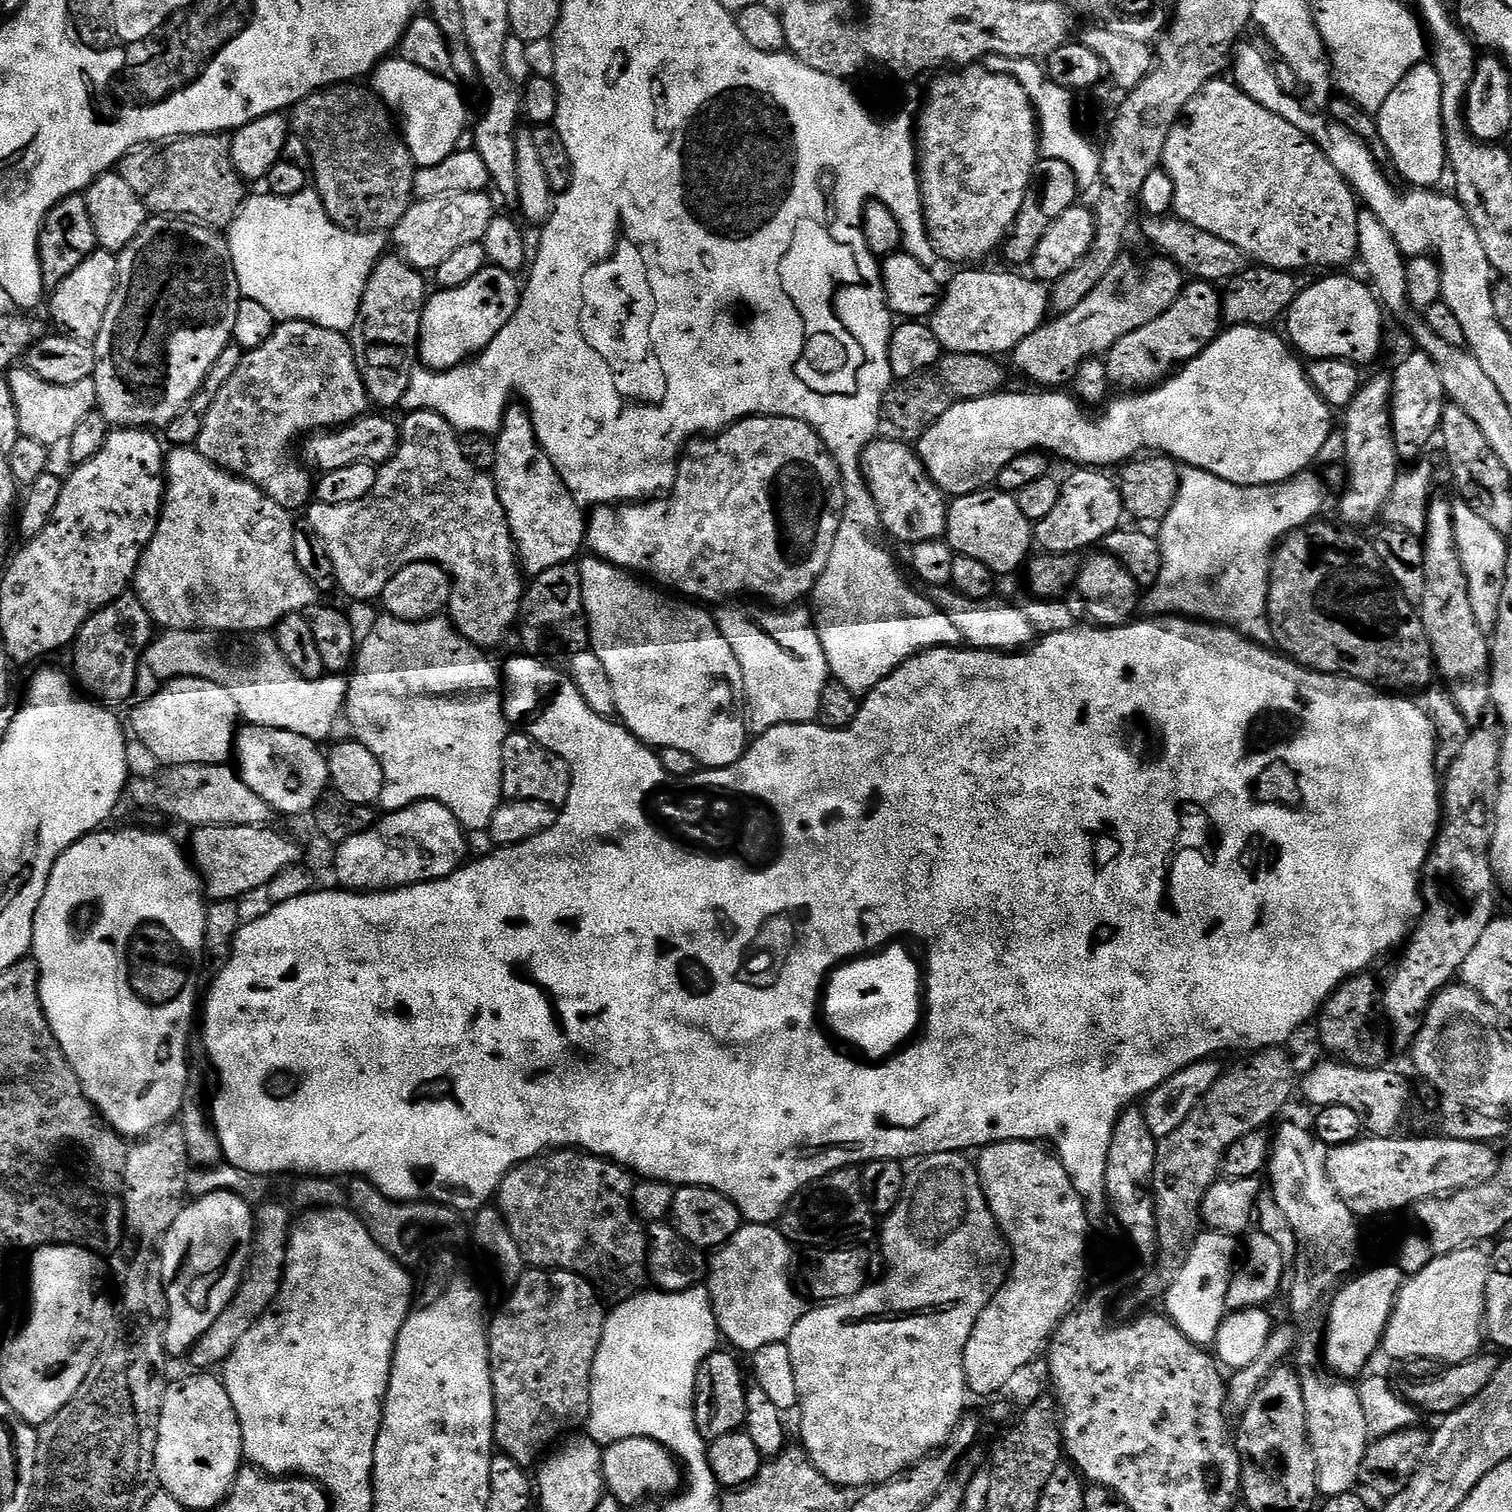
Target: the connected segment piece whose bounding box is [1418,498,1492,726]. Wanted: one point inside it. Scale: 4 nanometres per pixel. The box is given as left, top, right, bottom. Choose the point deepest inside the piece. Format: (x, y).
(1461, 651)

